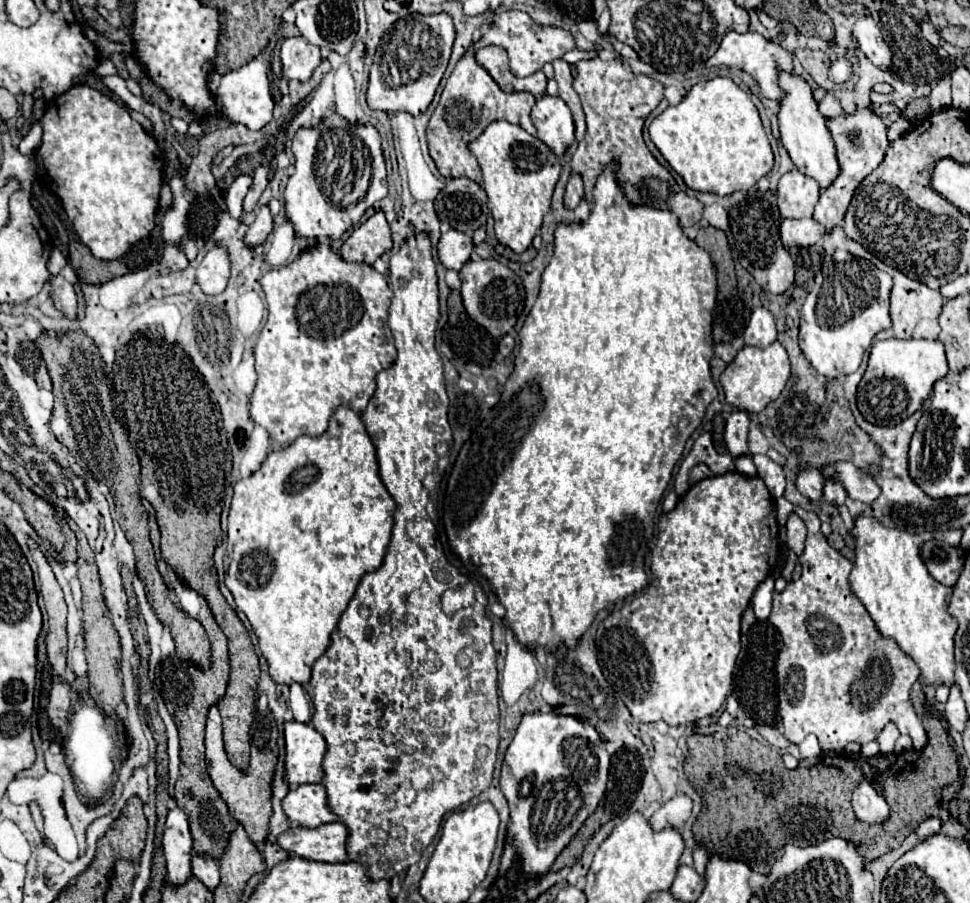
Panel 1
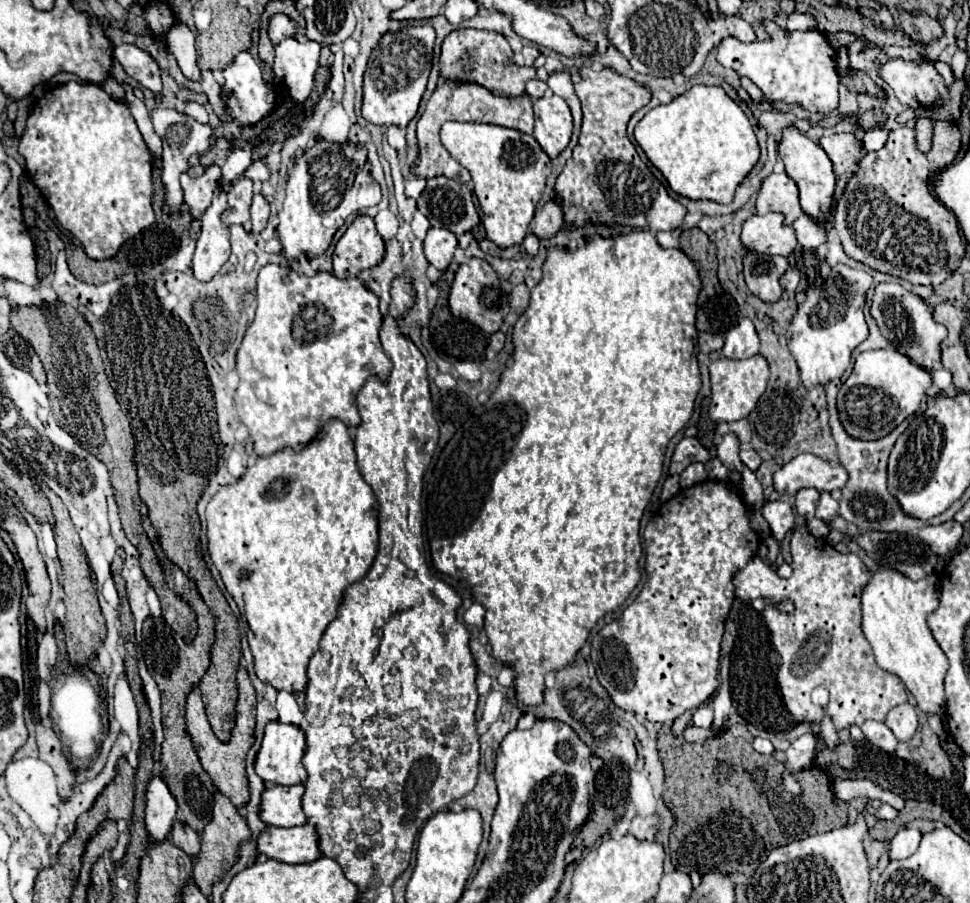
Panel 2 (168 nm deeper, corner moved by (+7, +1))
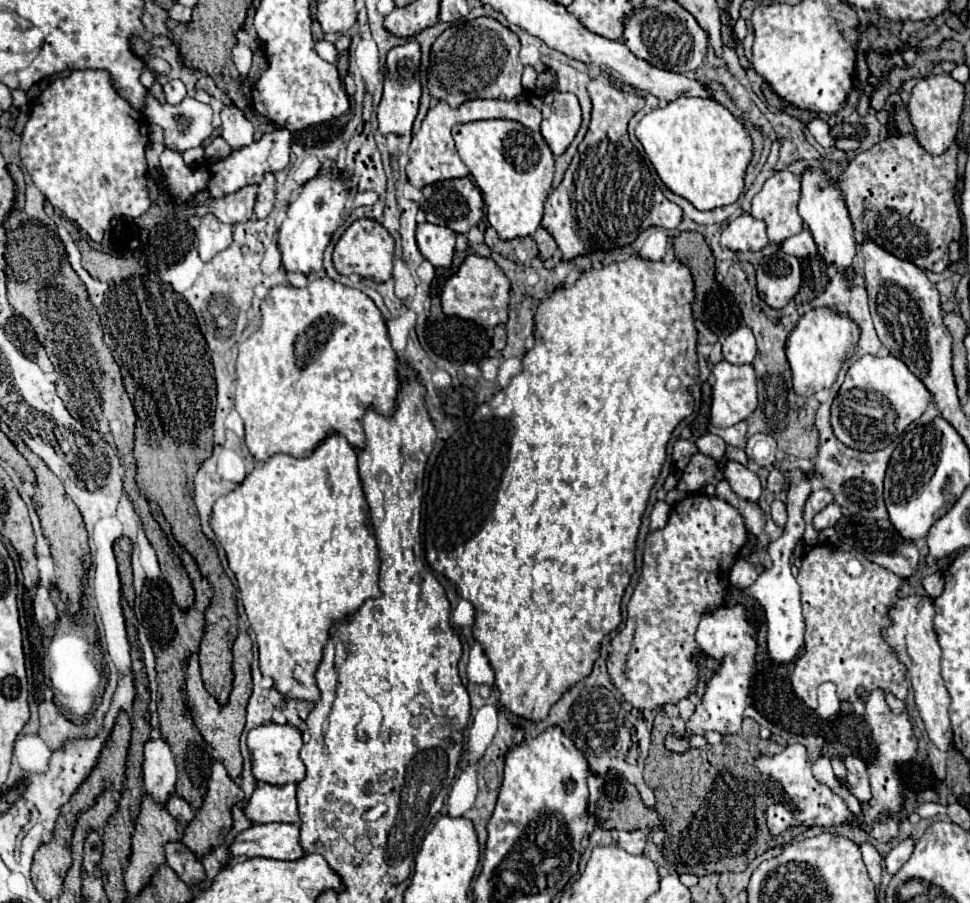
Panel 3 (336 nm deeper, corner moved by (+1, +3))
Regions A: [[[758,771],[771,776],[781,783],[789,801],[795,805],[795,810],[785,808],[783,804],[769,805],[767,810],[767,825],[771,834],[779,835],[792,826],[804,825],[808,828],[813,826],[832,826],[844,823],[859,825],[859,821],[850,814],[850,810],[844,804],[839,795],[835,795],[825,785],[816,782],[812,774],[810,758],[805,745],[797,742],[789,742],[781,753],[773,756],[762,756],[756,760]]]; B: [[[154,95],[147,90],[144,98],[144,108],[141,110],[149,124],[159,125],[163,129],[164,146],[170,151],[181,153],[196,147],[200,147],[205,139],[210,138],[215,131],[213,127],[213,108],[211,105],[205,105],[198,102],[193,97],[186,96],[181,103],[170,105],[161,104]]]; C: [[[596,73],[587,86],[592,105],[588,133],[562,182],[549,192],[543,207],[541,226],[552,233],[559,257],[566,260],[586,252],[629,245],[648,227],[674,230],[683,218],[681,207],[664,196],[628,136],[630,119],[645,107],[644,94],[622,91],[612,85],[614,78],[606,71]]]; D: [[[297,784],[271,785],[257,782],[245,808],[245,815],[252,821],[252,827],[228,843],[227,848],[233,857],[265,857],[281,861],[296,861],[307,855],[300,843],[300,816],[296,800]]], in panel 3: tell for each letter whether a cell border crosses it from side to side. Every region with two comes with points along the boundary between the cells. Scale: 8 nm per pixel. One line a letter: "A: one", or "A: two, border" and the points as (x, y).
A: one
B: one
C: one
D: two, border (252, 824), (255, 822), (275, 821), (298, 824)

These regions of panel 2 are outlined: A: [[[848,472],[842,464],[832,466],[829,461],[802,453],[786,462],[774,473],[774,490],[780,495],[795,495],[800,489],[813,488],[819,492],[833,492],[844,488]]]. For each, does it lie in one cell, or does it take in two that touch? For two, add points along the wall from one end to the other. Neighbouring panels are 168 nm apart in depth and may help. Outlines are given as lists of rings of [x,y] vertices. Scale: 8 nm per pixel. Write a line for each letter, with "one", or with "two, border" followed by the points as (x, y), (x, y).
A: one

